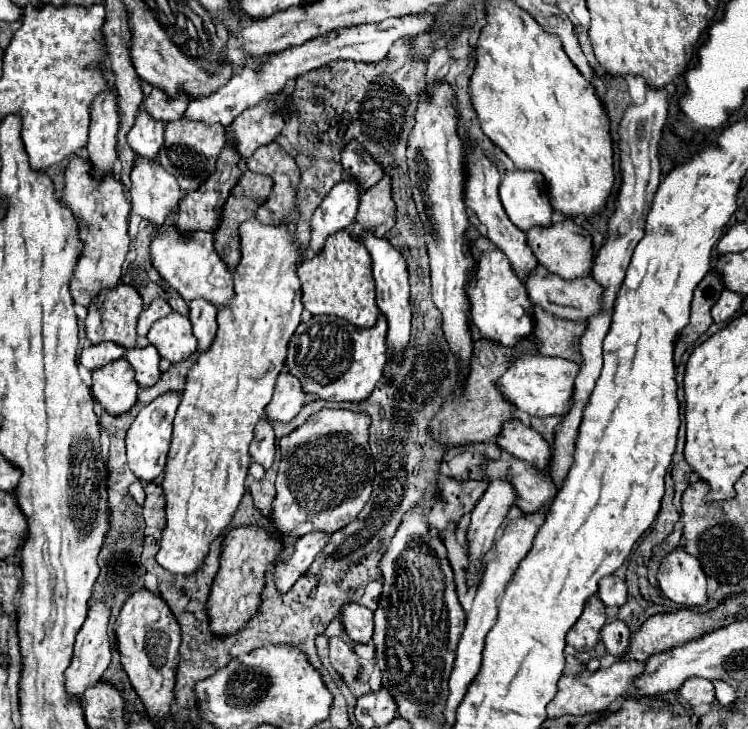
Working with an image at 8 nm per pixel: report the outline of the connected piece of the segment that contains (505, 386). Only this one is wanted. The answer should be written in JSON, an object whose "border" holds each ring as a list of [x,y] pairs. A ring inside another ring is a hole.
{"border":[[[525,354],[511,364],[511,368],[497,382],[497,386],[503,390],[503,396],[521,412],[527,412],[531,416],[565,416],[573,404],[577,374],[579,374],[577,362],[547,358],[541,354],[533,356]]]}

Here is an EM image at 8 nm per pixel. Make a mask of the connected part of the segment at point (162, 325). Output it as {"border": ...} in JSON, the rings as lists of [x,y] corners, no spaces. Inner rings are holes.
{"border":[[[171,312],[167,318],[155,322],[147,338],[155,348],[159,348],[161,358],[167,358],[173,364],[189,358],[197,350],[197,340],[193,336],[191,322],[179,312]]]}

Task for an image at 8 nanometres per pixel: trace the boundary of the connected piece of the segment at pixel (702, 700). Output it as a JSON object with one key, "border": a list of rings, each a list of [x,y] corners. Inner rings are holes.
{"border":[[[689,678],[681,686],[681,698],[685,704],[695,706],[695,708],[705,706],[705,704],[713,704],[715,702],[715,686],[711,680]]]}

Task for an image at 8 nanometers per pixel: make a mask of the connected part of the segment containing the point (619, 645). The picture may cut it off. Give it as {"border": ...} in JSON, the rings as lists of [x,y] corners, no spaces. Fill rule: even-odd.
{"border":[[[611,620],[601,630],[601,640],[605,642],[607,652],[617,656],[617,658],[627,654],[629,636],[631,636],[631,630],[629,630],[629,626],[623,620]]]}

